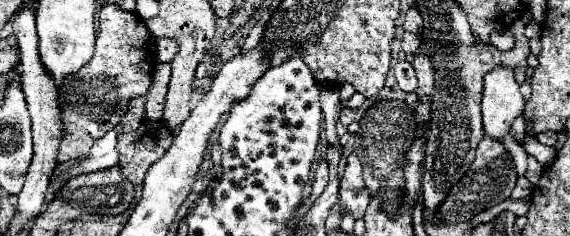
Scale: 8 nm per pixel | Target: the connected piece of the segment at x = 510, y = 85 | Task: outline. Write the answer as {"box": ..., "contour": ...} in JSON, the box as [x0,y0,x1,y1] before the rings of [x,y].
{"box":[482,67,526,141],"contour":[[[500,67],[484,75],[482,121],[486,137],[502,141],[510,133],[514,119],[524,113],[524,105],[526,101],[512,69]]]}

